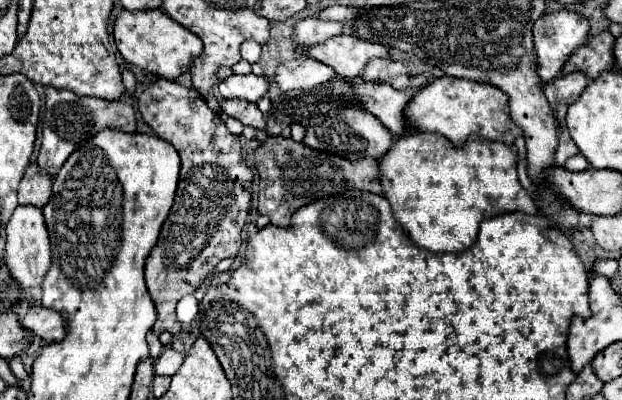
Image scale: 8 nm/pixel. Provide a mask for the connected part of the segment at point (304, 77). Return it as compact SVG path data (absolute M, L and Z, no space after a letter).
M295 57L289 61L283 61L275 69L275 83L281 91L293 91L293 89L313 89L321 83L327 83L333 79L333 69L329 65L321 65L319 61L313 61L309 57Z

